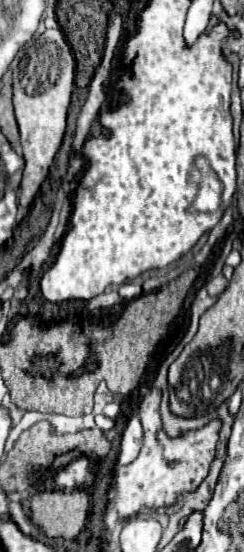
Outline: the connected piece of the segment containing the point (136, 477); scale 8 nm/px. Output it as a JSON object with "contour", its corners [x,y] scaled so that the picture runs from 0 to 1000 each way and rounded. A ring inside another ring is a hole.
{"contour":[[[643,705],[594,716],[570,737],[570,759],[586,770],[578,817],[545,839],[512,846],[471,842],[463,850],[471,897],[455,904],[455,915],[471,915],[471,926],[496,940],[553,937],[578,926],[578,918],[643,922],[668,915],[701,915],[725,904],[725,897],[742,897],[750,889],[799,886],[848,864],[857,842],[881,828],[881,803],[889,803],[906,766],[881,759],[832,777],[783,781],[758,792],[693,795],[660,777],[652,726],[660,726],[660,712]]]}

